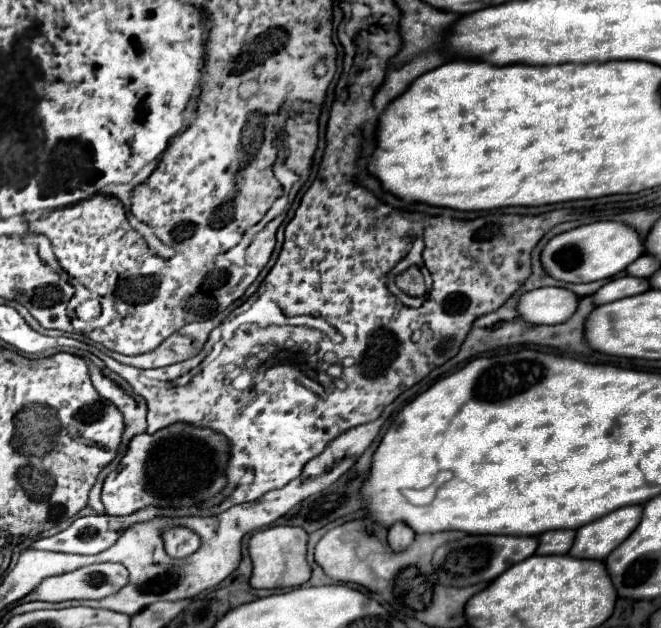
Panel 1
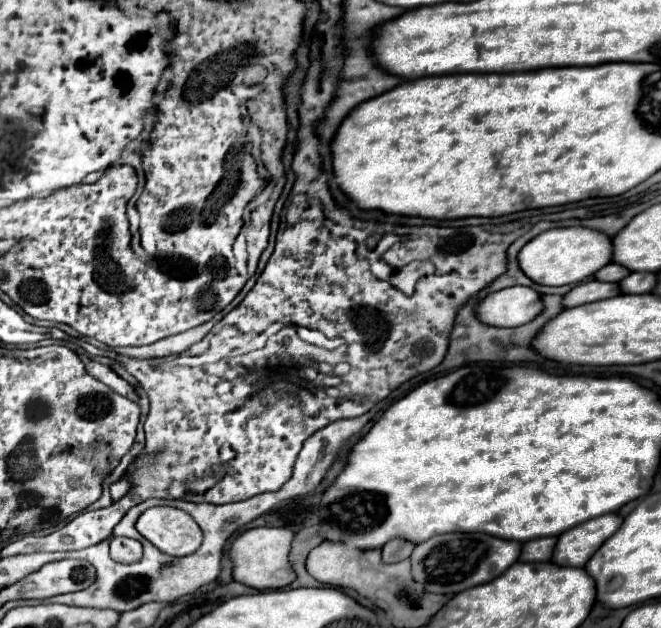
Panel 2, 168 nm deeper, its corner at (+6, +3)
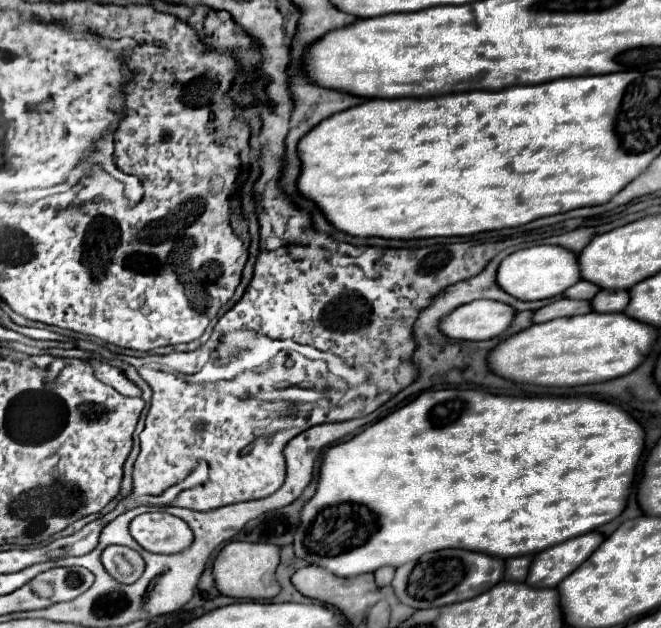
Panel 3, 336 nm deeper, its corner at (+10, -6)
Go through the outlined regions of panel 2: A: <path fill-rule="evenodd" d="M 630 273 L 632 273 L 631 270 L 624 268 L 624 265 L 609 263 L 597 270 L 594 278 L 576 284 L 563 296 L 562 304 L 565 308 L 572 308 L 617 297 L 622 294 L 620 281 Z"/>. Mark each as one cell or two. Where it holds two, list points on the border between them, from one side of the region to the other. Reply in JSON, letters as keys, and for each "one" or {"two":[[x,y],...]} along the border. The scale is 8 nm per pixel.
{"A":{"two":[[593,278],[606,281],[618,283]]}}

